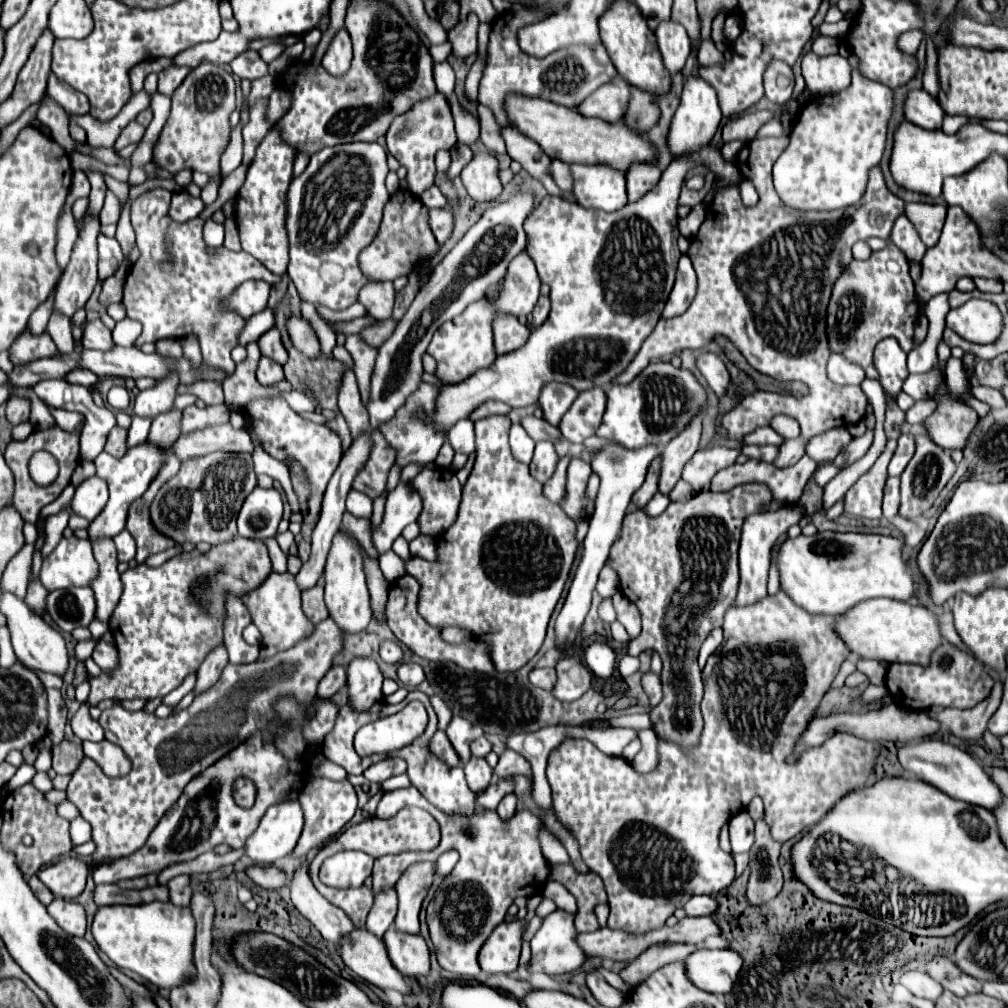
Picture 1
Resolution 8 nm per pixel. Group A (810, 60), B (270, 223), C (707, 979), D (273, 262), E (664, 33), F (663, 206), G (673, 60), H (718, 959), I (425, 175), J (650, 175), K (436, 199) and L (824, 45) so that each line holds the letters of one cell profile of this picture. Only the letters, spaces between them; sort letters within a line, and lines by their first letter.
A
B D
C H
E G
F
I
J
K
L

